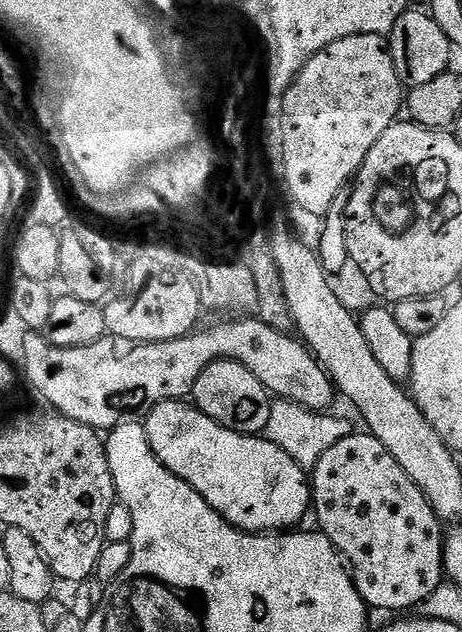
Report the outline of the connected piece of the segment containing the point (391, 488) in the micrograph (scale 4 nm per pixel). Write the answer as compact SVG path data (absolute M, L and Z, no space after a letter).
M354 431L347 438L341 439L339 443L333 444L329 451L325 453L313 468L309 480L311 482L311 499L313 502L313 517L319 520L318 528L333 543L333 547L343 556L347 562L351 577L355 580L357 591L361 595L363 602L372 610L388 609L389 612L395 613L391 615L399 615L402 609L411 609L422 606L424 601L429 599L429 595L433 595L433 591L437 591L437 587L444 584L445 574L443 571L443 543L445 540L445 525L440 521L439 517L433 511L433 507L429 507L429 503L425 499L425 495L421 495L421 491L417 487L417 483L413 483L413 479L409 479L409 475L405 475L405 471L401 468L401 463L397 463L397 459L393 459L393 455L389 455L389 451L385 447L381 447L381 443L374 435L366 431Z

